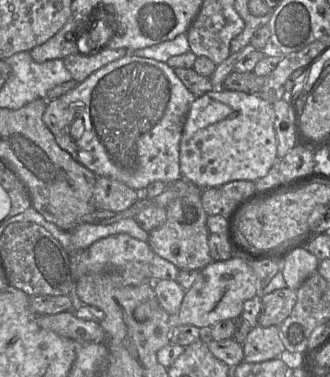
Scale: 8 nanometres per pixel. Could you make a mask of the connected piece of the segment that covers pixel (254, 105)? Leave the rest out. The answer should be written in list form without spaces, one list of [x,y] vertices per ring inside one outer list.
[[[213,89],[196,97],[186,116],[180,140],[182,177],[201,189],[235,180],[256,181],[277,163],[272,104],[255,94]]]

